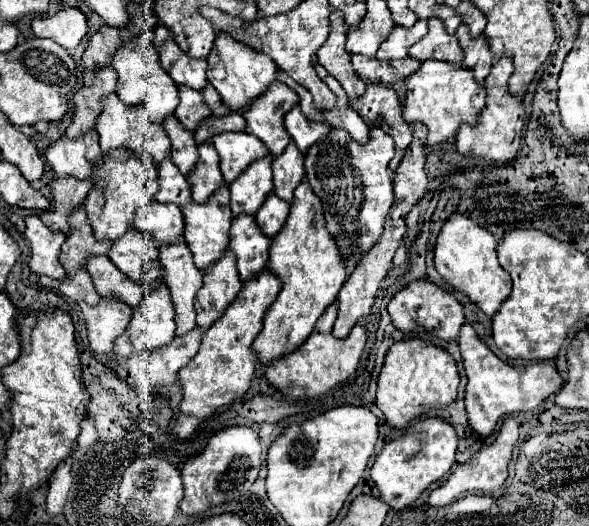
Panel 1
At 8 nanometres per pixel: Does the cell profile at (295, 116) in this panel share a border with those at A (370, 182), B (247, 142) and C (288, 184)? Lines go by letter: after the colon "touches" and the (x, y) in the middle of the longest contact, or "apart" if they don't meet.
A: touches (317, 140)
B: apart
C: touches (297, 147)

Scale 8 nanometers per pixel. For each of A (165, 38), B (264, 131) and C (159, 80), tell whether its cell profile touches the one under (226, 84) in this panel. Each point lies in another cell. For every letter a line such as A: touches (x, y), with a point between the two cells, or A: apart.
A: touches (206, 70)
B: touches (258, 95)
C: apart

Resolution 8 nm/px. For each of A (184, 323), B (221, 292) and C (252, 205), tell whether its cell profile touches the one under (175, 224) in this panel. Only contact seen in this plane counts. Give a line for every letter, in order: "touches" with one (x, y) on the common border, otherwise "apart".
A: touches (169, 241)
B: apart
C: apart

